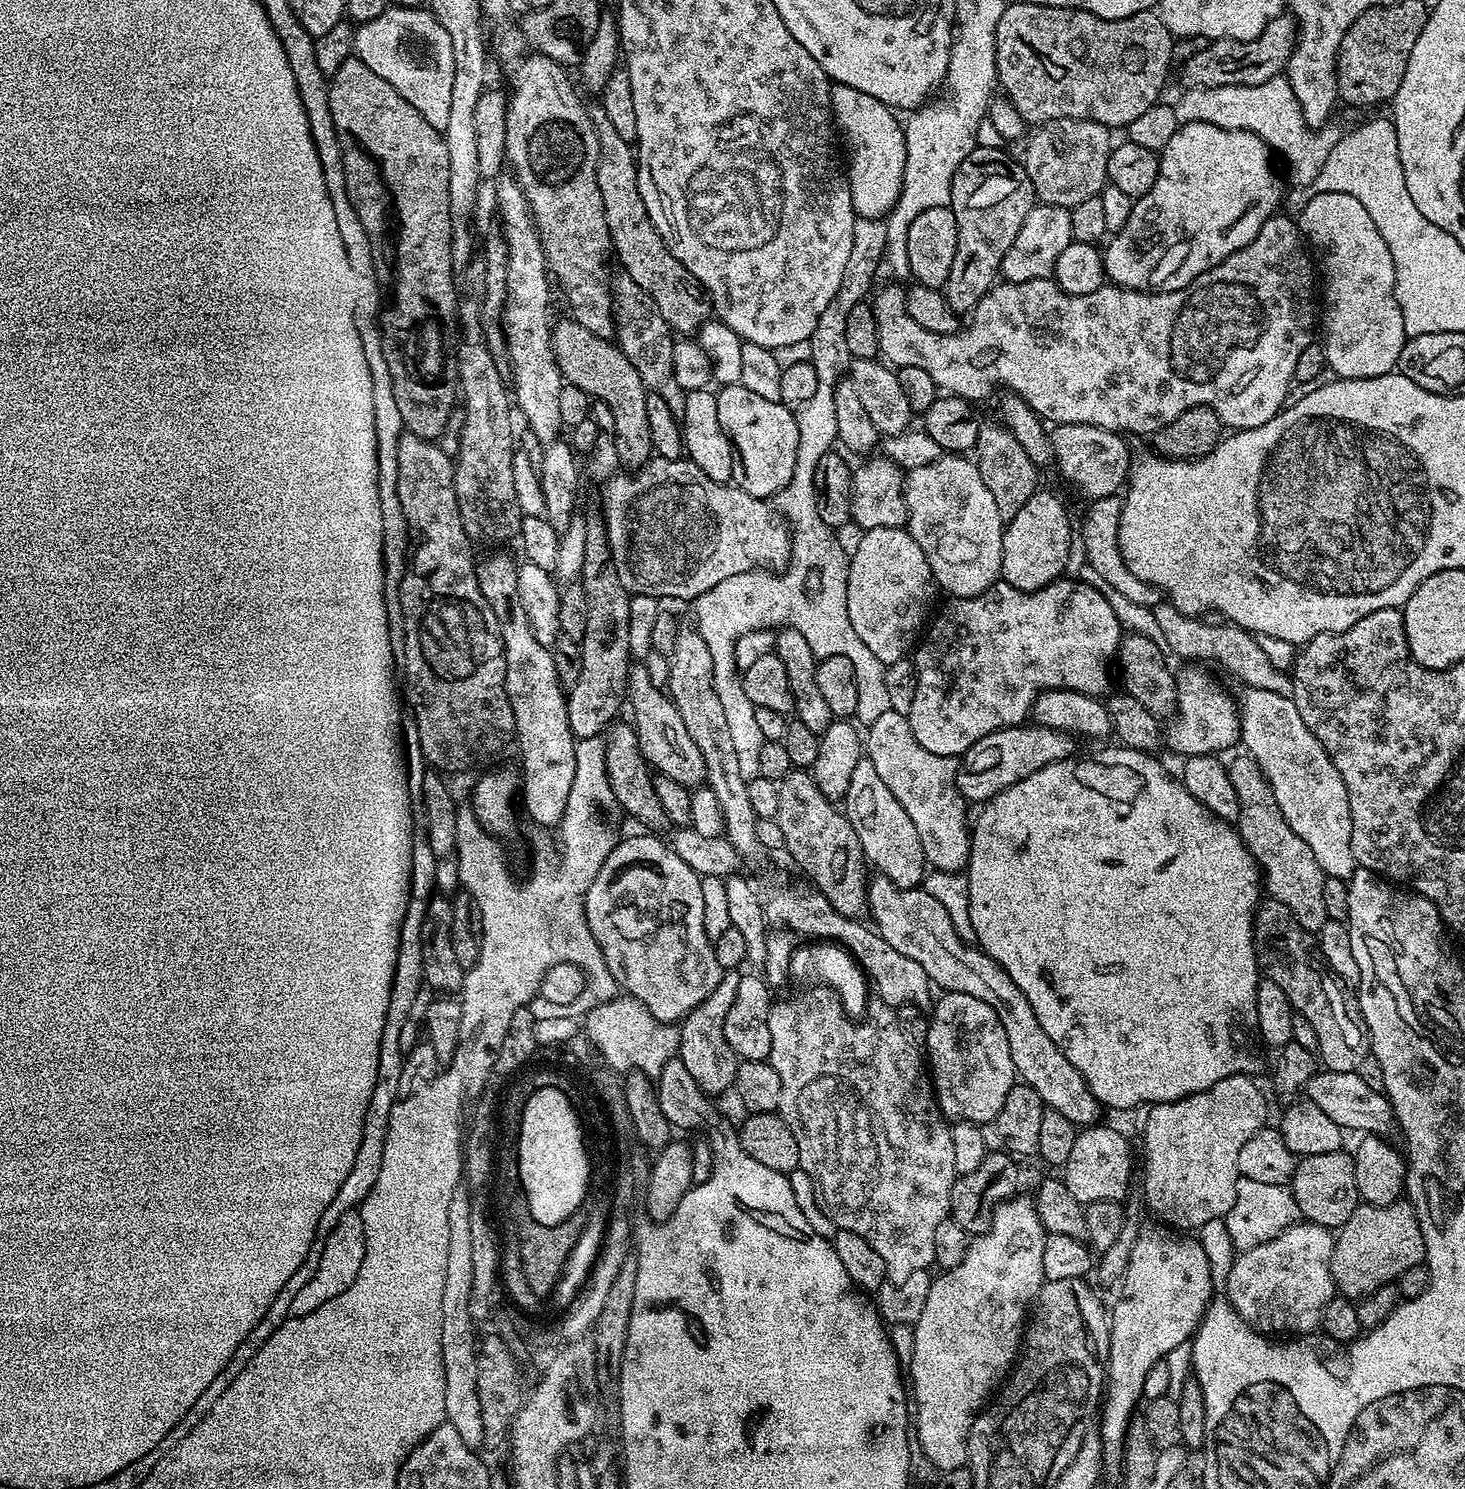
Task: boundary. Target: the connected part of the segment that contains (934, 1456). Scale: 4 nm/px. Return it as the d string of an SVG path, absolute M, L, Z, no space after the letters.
M1023 1194L1017 1195L996 1205L991 1226L969 1243L966 1258L932 1281L921 1317L914 1325L910 1400L914 1405L915 1443L918 1448L920 1443L925 1458L940 1468L941 1473L953 1472L955 1468L967 1465L968 1439L976 1417L1003 1385L1018 1359L1026 1317L1045 1281L1042 1270L1045 1235L1035 1203Z

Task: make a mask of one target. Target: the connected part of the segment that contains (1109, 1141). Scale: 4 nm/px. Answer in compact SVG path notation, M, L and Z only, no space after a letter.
M1084 1126L1077 1131L1074 1147L1070 1150L1070 1158L1062 1166L1062 1182L1074 1198L1082 1205L1094 1202L1124 1202L1129 1199L1128 1187L1132 1184L1132 1148L1128 1140L1116 1128L1100 1128L1101 1126Z

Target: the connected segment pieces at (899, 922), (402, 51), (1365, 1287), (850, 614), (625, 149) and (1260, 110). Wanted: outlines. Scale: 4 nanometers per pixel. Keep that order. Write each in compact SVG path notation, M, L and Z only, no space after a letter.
M879 874L873 875L868 881L868 910L875 931L879 932L882 938L886 938L886 942L890 942L894 950L899 950L906 954L906 958L918 962L918 966L926 970L929 980L937 989L944 992L974 994L974 998L982 998L982 1002L986 1002L986 1006L990 1006L994 1014L1002 1016L1002 1008L1006 1008L1006 970L1002 970L1002 966L998 966L994 958L987 956L983 948L960 937L954 922L950 922L950 914L943 908L942 902L926 894L923 886L900 888L894 882L890 882L890 878Z
M390 6L374 22L356 28L354 52L378 78L386 78L430 126L440 132L446 130L450 119L450 89L454 86L454 50L450 47L450 34L446 34L442 22L438 22L431 10Z
M1407 1199L1386 1206L1361 1203L1334 1236L1332 1277L1339 1295L1369 1296L1374 1290L1399 1280L1410 1266L1425 1263L1426 1246L1416 1212Z
M907 527L871 528L860 537L846 565L842 604L848 607L846 619L854 626L856 639L866 642L874 658L887 666L913 651L929 619L928 607L938 593L938 585L922 546L914 542Z
M592 108L590 115L592 117L592 125L594 130L598 134L598 170L596 171L596 177L598 178L598 190L602 190L602 206L604 207L604 213L606 214L606 226L608 227L608 239L610 241L611 247L614 249L614 256L620 259L620 264L622 267L623 275L634 278L637 288L646 290L646 294L650 294L650 298L654 298L654 306L658 306L658 314L662 314L662 318L666 318L669 328L672 329L673 333L676 334L692 334L695 333L699 328L702 327L705 320L709 319L710 316L710 301L704 291L702 285L700 285L697 280L688 273L686 266L682 266L682 262L678 262L678 258L674 258L674 254L670 254L670 250L666 245L664 245L664 240L662 237L656 233L656 227L654 222L650 222L650 214L646 214L646 202L642 202L642 194L638 190L638 174L636 173L636 154L633 145L630 143L628 145L628 140L623 136L622 133L616 129L616 124L614 121L608 117L608 112L604 108Z
M1284 74L1270 78L1270 82L1262 82L1258 86L1185 87L1183 91L1184 93L1174 100L1180 125L1210 122L1226 130L1252 132L1262 138L1273 153L1281 152L1288 159L1288 176L1296 186L1312 184L1314 178L1322 174L1322 166L1326 166L1330 150L1334 150L1342 135L1341 129L1336 129L1335 123L1332 122L1315 130L1308 127L1298 106L1298 98L1294 98L1294 90Z

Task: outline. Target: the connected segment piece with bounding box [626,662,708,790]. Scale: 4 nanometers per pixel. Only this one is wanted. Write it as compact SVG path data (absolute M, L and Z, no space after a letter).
M633 663L628 669L627 703L632 703L631 723L634 725L641 752L649 765L659 775L674 778L684 788L695 790L708 779L706 762L702 760L702 750L694 746L694 738L686 731L682 722L682 714L674 706L672 697L665 689L654 686L650 682L650 674L646 674L643 663Z

